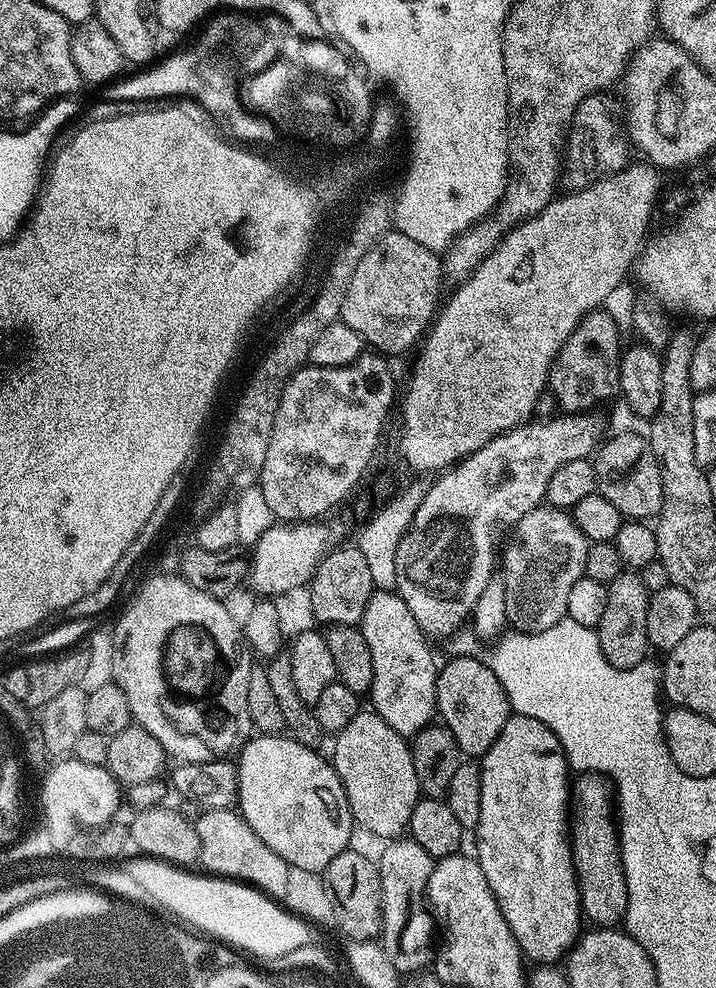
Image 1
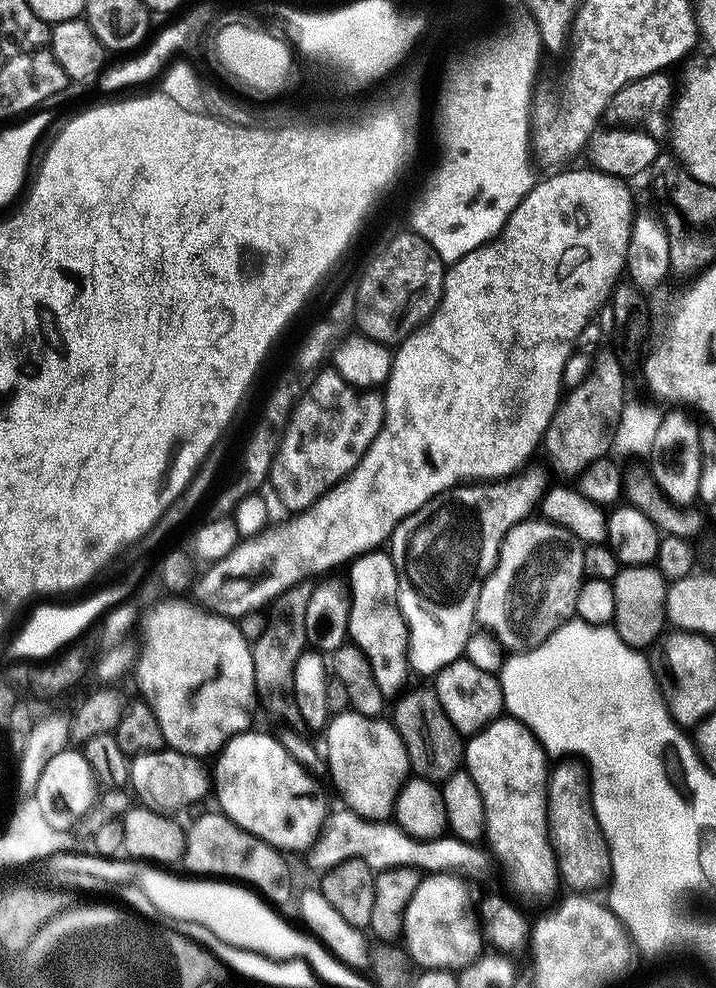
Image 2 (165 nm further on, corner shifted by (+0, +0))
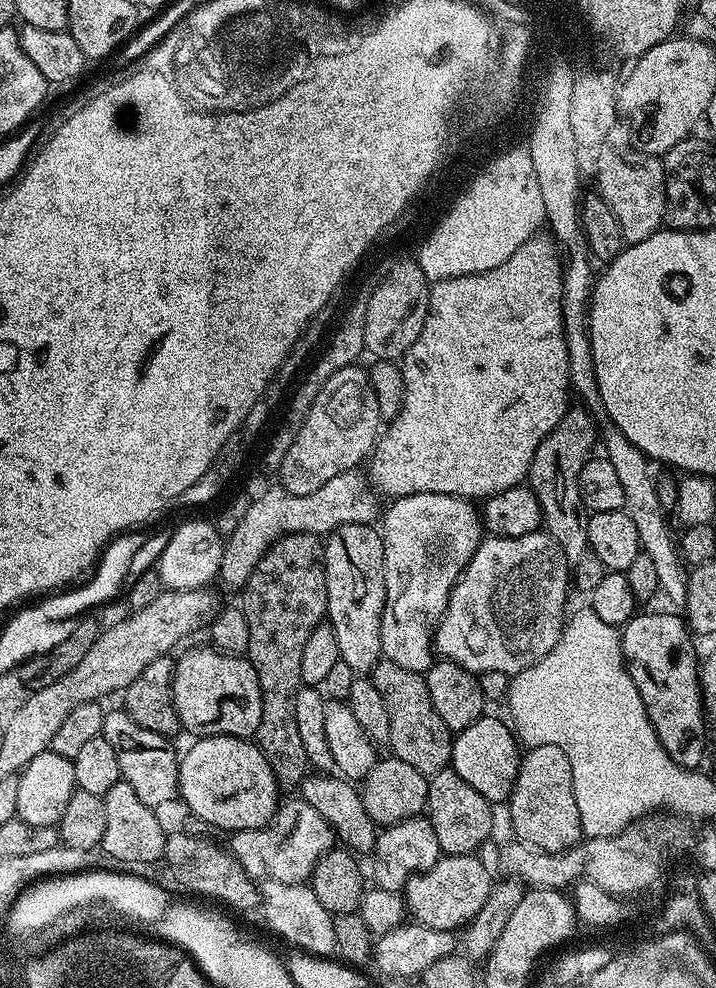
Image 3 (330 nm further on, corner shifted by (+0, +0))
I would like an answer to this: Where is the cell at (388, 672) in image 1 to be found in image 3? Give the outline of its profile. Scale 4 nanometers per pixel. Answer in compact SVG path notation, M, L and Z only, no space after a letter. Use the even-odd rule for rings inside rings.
M343 524L341 528L334 529L327 537L324 544L324 573L326 574L326 594L328 595L327 619L334 630L334 638L338 638L338 650L340 659L346 662L346 666L353 668L358 674L371 673L372 668L382 659L382 642L380 641L380 619L384 613L384 599L386 598L386 586L384 585L384 537L379 531L375 532L372 524Z

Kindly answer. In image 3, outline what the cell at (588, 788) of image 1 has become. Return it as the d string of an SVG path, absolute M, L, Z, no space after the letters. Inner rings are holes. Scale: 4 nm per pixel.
M543 744L531 746L521 755L520 769L512 787L512 794L506 801L508 820L512 823L512 832L517 841L529 845L541 852L561 852L573 848L584 836L582 822L578 814L578 802L574 802L574 778L570 770L570 758L558 746Z

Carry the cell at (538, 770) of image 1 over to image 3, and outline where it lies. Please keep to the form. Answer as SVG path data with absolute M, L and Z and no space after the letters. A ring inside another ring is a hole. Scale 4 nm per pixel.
M485 714L470 726L466 726L466 730L455 733L452 742L450 767L465 782L470 782L470 786L474 786L474 790L478 790L478 794L485 796L489 802L507 801L520 769L521 745L513 729L505 721L504 724L500 720L495 720L491 714Z

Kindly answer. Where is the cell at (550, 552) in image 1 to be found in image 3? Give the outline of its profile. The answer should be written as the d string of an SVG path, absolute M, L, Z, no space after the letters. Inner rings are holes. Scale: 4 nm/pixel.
M537 530L530 534L522 534L521 536L489 535L480 541L474 558L470 558L466 570L460 576L460 581L456 583L454 590L450 594L450 602L446 606L440 624L436 627L434 637L435 651L439 653L443 659L452 660L456 664L461 664L466 670L477 674L486 671L502 671L515 674L526 670L535 660L542 659L560 640L560 633L564 631L564 625L566 623L564 603L568 600L568 588L570 592L570 561L568 555L562 550L562 546L558 542L554 542L554 538L549 536L547 532Z

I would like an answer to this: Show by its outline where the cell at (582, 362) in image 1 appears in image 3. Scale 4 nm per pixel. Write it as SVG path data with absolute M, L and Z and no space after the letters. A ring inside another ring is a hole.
M572 406L564 416L542 438L538 450L534 450L532 465L526 477L532 493L538 498L540 509L544 511L543 531L554 538L568 555L569 561L575 562L582 554L589 551L588 547L588 516L580 491L578 490L578 474L582 474L582 466L593 459L592 447L598 444L597 421L584 406Z

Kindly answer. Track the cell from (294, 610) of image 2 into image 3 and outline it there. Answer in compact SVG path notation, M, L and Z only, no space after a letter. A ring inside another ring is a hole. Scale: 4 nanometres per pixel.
M291 532L276 540L268 548L268 553L254 566L247 584L242 589L244 602L242 609L249 627L249 646L246 658L258 674L258 686L262 690L262 722L254 743L276 775L276 783L281 789L299 789L310 775L310 765L306 758L306 749L302 747L302 738L298 735L298 722L294 718L294 698L302 687L302 650L306 650L306 638L328 614L328 595L326 594L326 574L324 573L324 544L321 537L309 532Z

